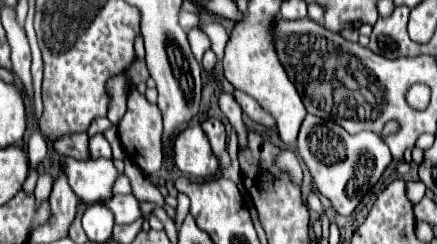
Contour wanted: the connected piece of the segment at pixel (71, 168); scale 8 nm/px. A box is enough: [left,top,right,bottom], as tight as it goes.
[58,157,118,203]

